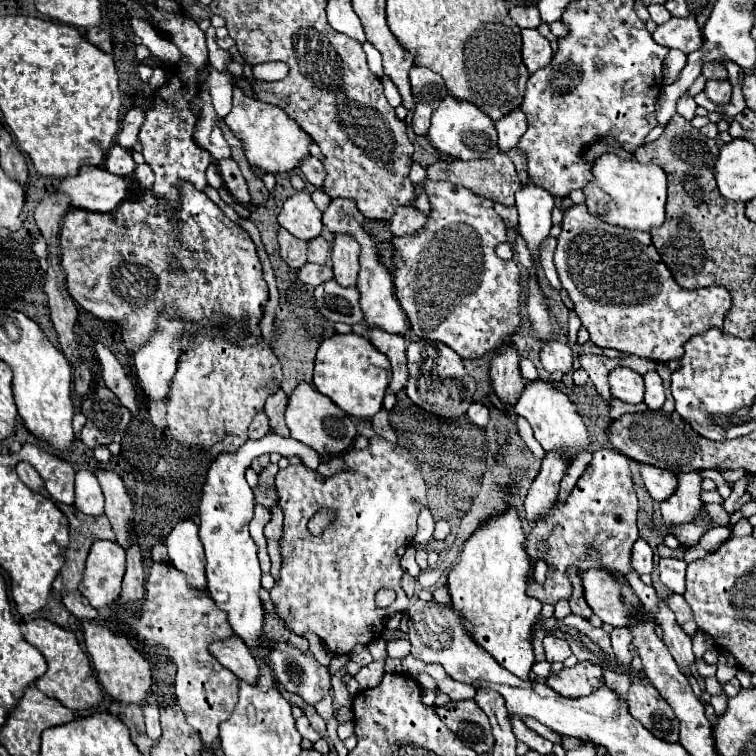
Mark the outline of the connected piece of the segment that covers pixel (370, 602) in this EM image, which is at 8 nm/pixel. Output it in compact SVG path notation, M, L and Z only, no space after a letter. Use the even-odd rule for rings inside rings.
M374 435L366 449L348 451L344 461L348 469L330 479L324 479L316 471L300 465L288 465L286 469L278 471L276 489L280 495L280 507L284 511L284 533L280 539L284 563L280 581L276 581L274 589L270 591L276 611L286 621L286 627L296 635L302 635L304 631L316 633L334 655L350 653L354 645L368 645L370 641L378 639L384 629L384 617L408 607L410 599L400 589L404 571L400 567L396 549L408 545L410 537L414 539L420 507L426 505L426 485L420 475L420 465L416 457L402 445ZM320 509L330 509L334 513L334 521L322 531L322 535L314 537L308 533L306 525L308 519ZM380 589L396 591L396 601L390 607L376 607L374 597Z

